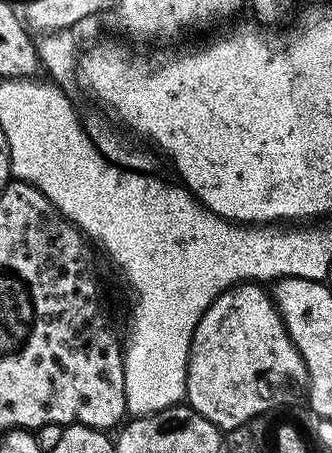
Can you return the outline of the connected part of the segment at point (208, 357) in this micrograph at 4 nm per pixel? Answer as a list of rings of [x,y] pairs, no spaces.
[[[246,281],[230,287],[203,313],[189,346],[189,364],[185,378],[185,399],[188,406],[194,407],[207,421],[215,426],[224,424],[233,427],[241,423],[245,415],[253,415],[253,411],[261,411],[277,391],[277,383],[285,379],[285,383],[298,383],[299,363],[301,355],[293,344],[293,338],[285,328],[284,318],[275,302],[274,296],[264,291],[257,281]]]

